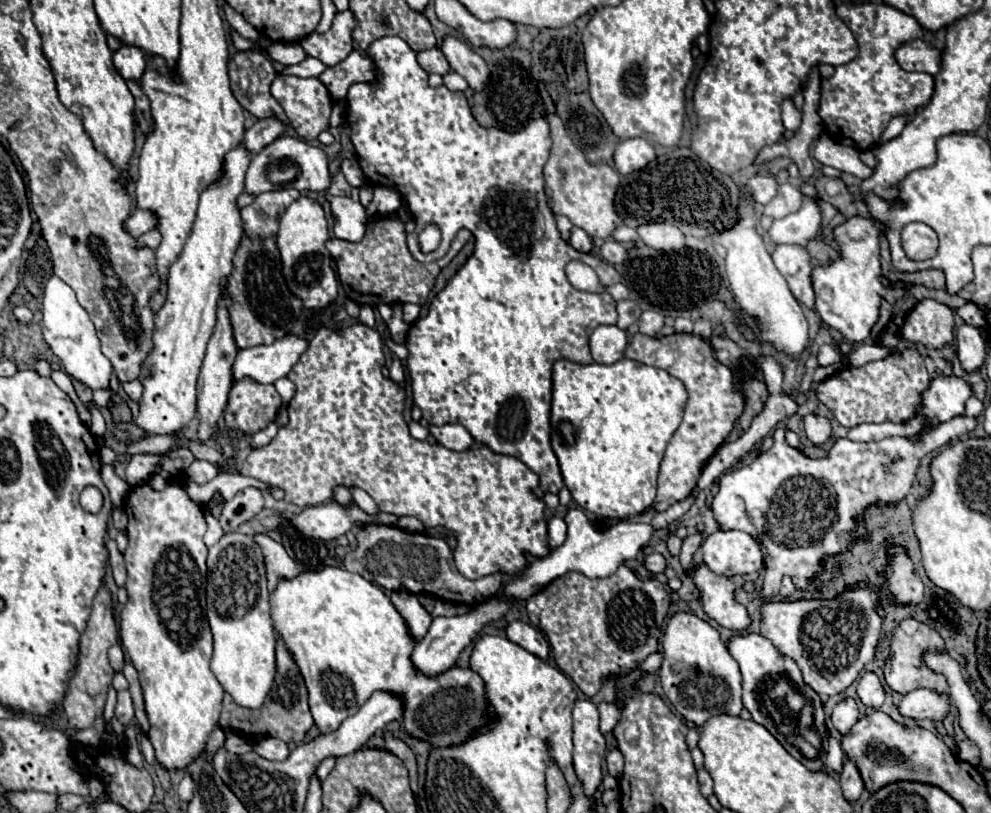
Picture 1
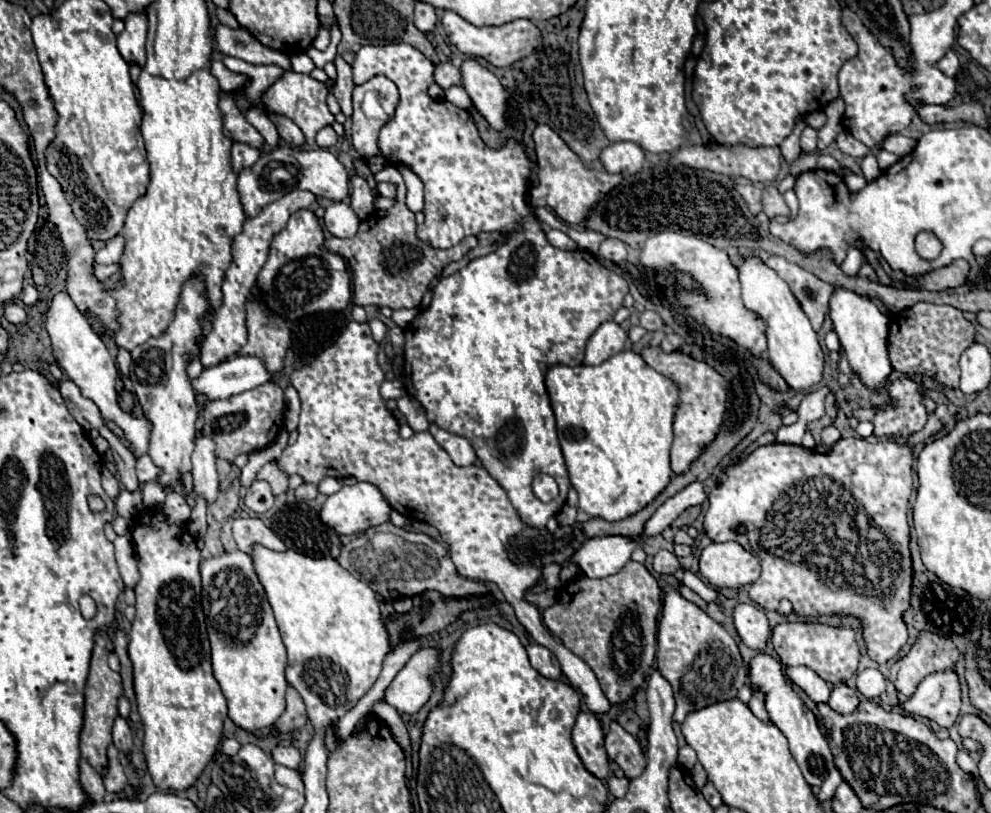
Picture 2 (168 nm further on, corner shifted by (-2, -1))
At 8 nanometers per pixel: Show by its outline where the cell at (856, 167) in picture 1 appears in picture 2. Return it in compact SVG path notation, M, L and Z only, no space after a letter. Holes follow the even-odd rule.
M869 153L863 163L861 163L861 169L863 169L863 175L867 181L873 181L881 175L881 169L879 169L879 163L877 163L877 157L873 153Z

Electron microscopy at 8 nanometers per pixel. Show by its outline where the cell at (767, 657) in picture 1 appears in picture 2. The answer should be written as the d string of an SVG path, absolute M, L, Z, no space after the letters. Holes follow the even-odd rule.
M759 653L751 659L751 685L757 685L765 695L767 695L767 711L771 721L781 729L781 733L789 739L789 749L791 755L795 757L805 781L811 787L821 787L823 779L827 777L829 769L833 767L833 755L829 751L827 739L819 729L819 723L813 715L813 711L809 709L809 705L803 701L801 695L797 695L797 691L789 685L789 681L783 675L783 665L773 659L767 653Z

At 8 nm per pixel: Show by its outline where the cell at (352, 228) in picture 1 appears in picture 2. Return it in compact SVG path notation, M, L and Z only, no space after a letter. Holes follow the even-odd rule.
M333 203L325 209L323 223L333 237L353 237L359 227L359 217L347 203Z

